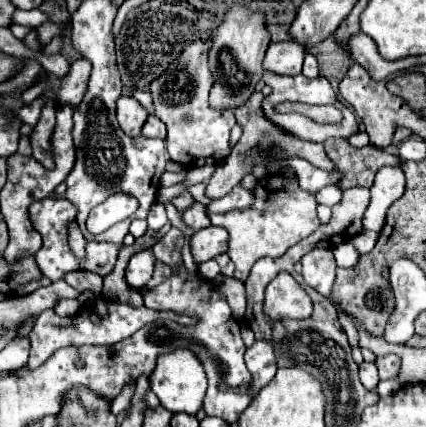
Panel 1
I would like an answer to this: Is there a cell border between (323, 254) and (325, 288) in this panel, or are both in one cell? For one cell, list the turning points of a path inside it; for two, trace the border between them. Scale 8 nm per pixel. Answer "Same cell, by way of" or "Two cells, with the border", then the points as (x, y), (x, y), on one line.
Same cell, by way of (321, 271)

